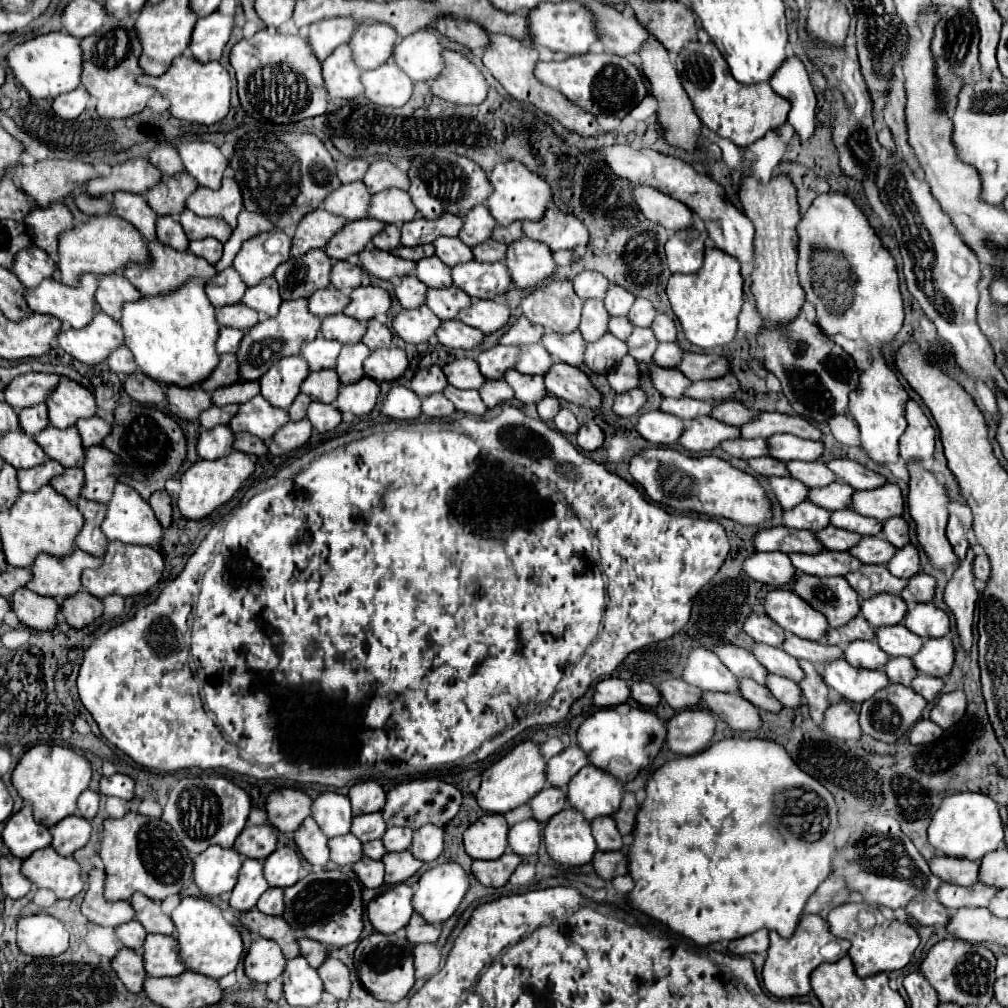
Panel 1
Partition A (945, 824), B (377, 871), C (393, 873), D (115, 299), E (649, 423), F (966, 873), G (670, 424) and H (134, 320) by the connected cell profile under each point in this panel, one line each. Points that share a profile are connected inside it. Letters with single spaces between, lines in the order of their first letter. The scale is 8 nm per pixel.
A
B
C
D
E G
F
H

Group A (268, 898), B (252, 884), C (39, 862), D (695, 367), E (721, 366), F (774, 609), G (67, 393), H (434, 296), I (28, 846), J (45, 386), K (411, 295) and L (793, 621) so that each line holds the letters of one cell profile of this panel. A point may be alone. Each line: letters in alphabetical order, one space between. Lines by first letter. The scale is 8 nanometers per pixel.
A
B
C
D E
F L
G
H
I
J
K

